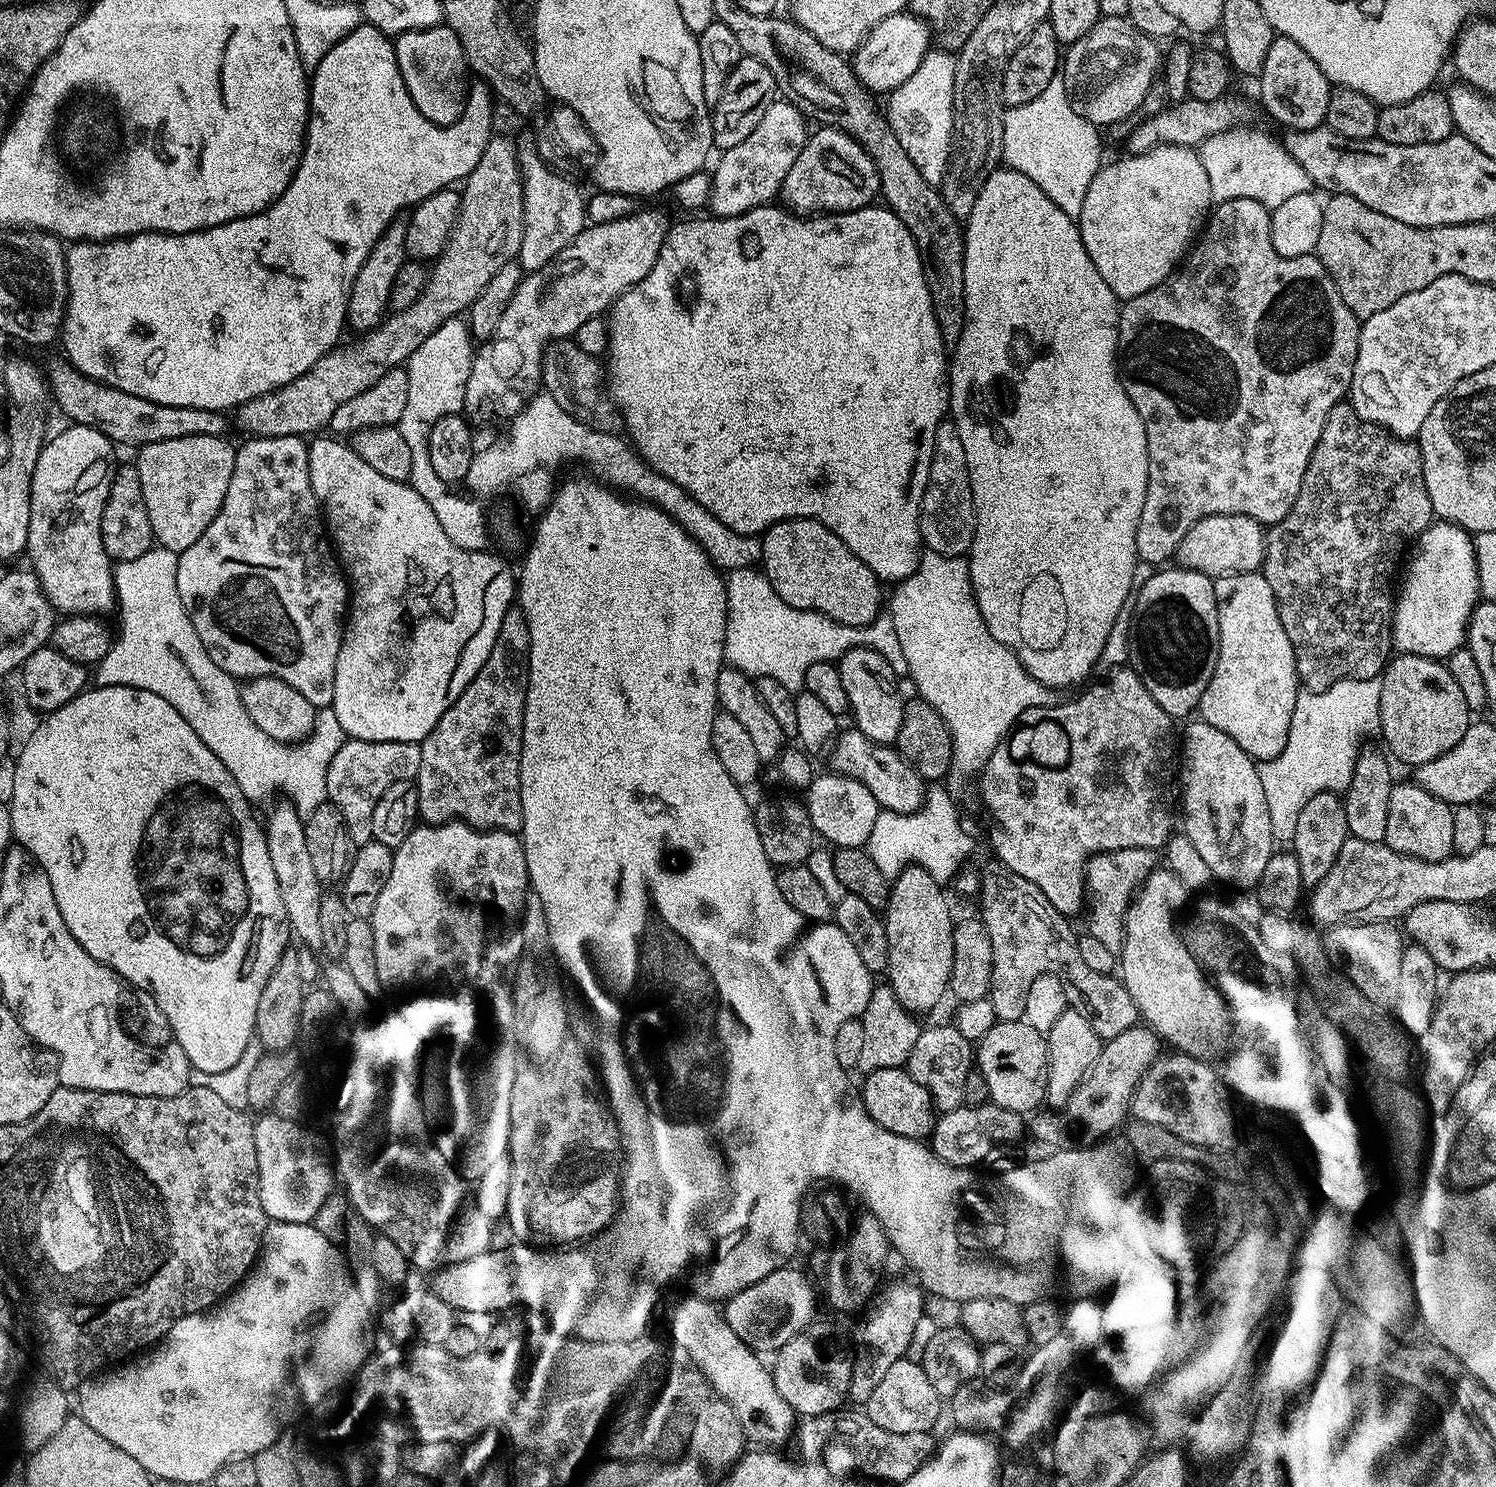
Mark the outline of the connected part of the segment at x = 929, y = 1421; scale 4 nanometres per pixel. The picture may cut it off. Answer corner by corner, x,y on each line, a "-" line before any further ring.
905,1358
894,1362
882,1382
874,1386
866,1401
866,1415
874,1422
874,1426
882,1427
893,1434
931,1433
940,1416
940,1404
942,1397
938,1390
934,1390
930,1378
926,1378
923,1363

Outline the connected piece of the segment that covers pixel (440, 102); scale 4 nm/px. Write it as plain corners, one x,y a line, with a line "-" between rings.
441,22
429,28
401,32
395,37
394,43
398,70
406,82
406,90
414,106
418,106
418,110
430,122
441,126
454,123
463,114
466,103
465,56
454,30

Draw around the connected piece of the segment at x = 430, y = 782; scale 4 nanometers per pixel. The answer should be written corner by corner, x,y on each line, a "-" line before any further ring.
513,606
504,615
494,650
490,658
486,658
482,670
442,714
438,726
434,726
428,737
419,743
422,766
414,783
416,794
420,797
419,815
425,821
446,822
456,817
484,830
519,833
523,829
520,751
524,729
524,699
528,693
526,673
529,650
528,623
519,607

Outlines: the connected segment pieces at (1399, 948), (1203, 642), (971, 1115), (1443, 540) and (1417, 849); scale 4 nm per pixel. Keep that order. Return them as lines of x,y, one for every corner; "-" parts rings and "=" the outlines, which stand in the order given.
1349,922
1346,924
1333,924
1323,933
1322,939
1324,941
1324,949
1328,952
1328,957
1332,959
1332,963
1339,966
1348,980
1362,992
1367,1000
1371,1000
1377,1006
1384,1006
1384,1003
1395,1001
1398,994
1398,978
1400,977
1400,967
1402,966
1402,954
1404,953
1405,941
1400,940
1402,937
1401,929
1392,922
=
1164,566
1156,572
1144,585
1139,585
1135,593
1132,625
1128,631
1128,664
1142,678
1146,690
1173,718
1188,716
1197,711
1200,699
1214,674
1214,666
1220,653
1220,631
1218,630
1218,606
1214,594
1213,577
1202,574
1198,570
1181,566
=
991,1102
979,1105
977,1108
961,1106
952,1112
945,1112
932,1127
930,1149
943,1164
955,1168
972,1168
979,1165
994,1150
1005,1142
1012,1142
1016,1135
1022,1132
1021,1113
999,1108
=
1433,523
1415,541
1407,564
1404,585
1401,588
1399,585
1394,600
1395,651
1446,658
1453,649
1465,643
1471,610
1480,592
1473,537
1457,524
=
1397,783
1390,790
1390,810
1386,813
1386,838
1384,843
1404,854
1423,860
1444,860
1453,855
1454,818
1453,805
1440,800
1420,787
1419,783

